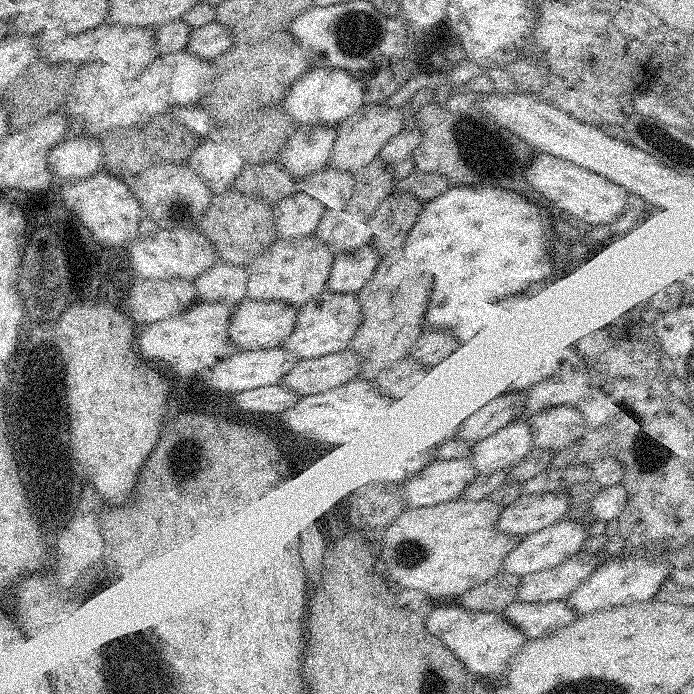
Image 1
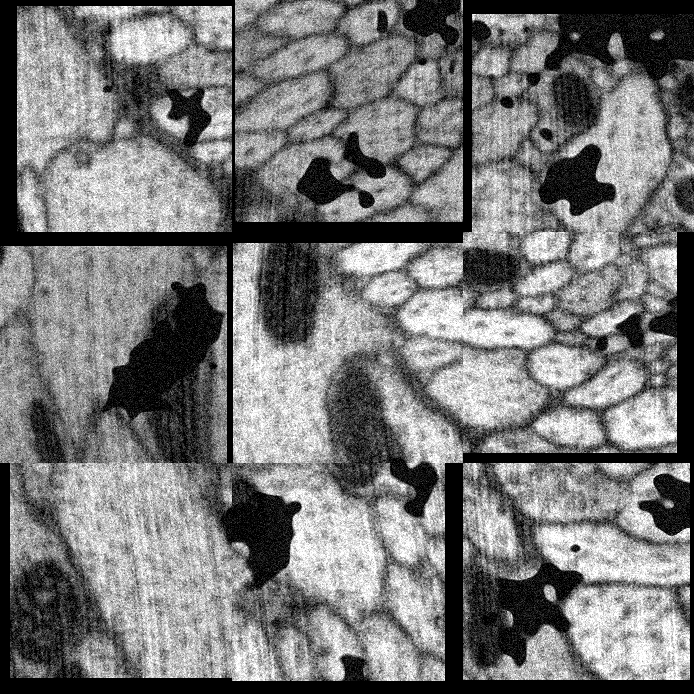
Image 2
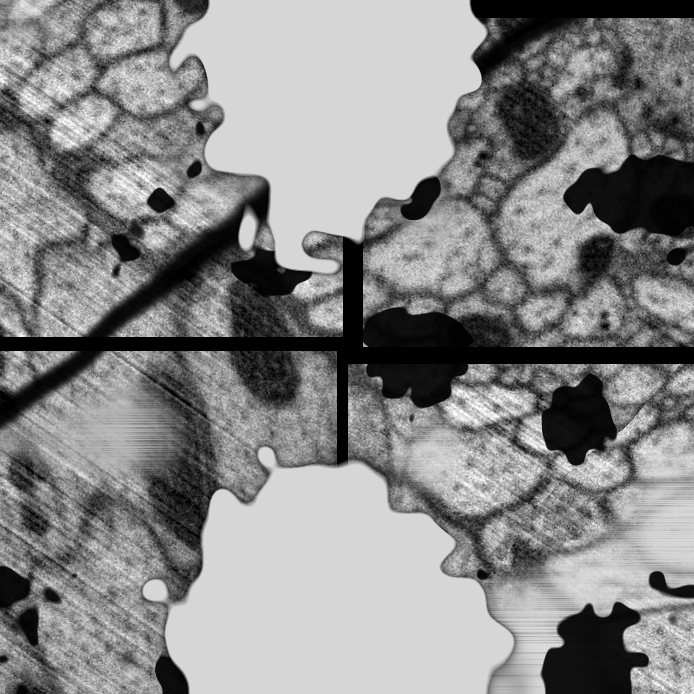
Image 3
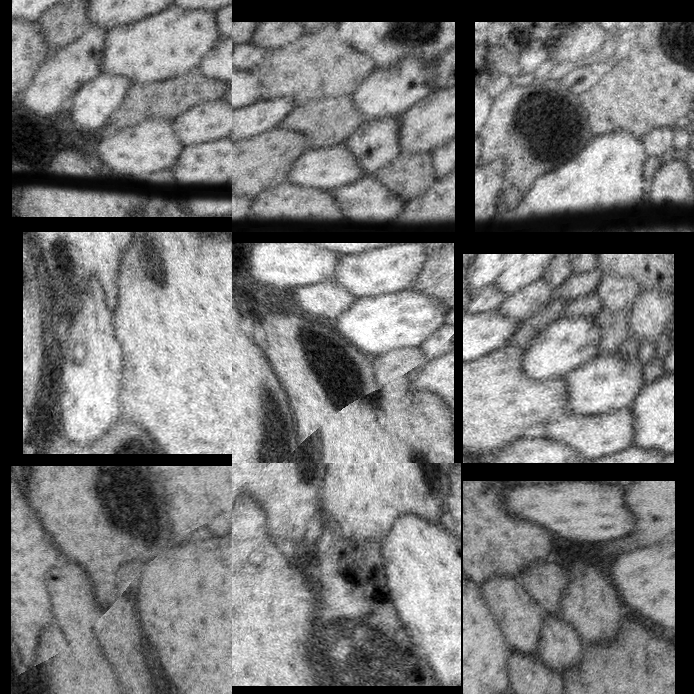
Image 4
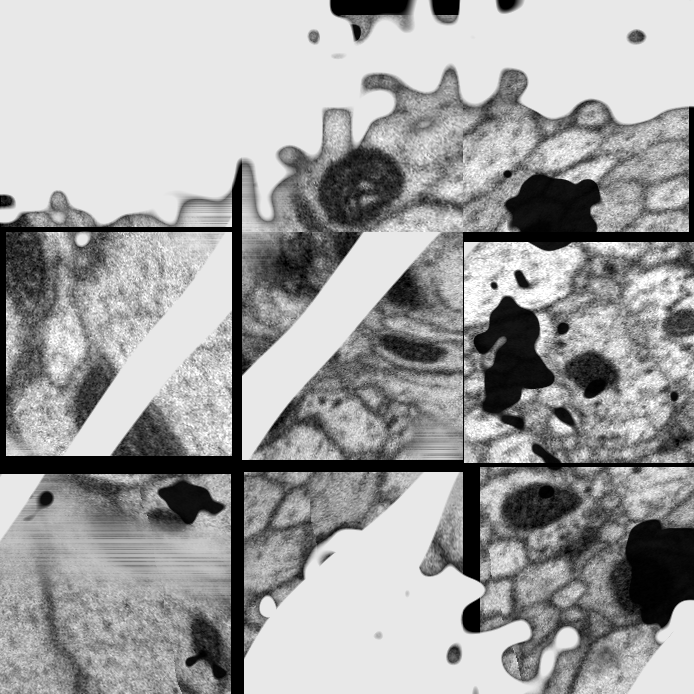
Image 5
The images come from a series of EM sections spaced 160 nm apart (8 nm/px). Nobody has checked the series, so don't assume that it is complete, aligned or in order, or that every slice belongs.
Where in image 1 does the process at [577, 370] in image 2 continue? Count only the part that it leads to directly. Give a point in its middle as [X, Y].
[526, 515]

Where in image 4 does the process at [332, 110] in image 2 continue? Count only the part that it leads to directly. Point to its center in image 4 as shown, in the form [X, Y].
[232, 210]

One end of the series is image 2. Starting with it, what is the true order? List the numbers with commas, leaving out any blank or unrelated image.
2, 3, 4, 5, 1

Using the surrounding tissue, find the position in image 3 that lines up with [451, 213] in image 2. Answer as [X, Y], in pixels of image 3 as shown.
[434, 269]

